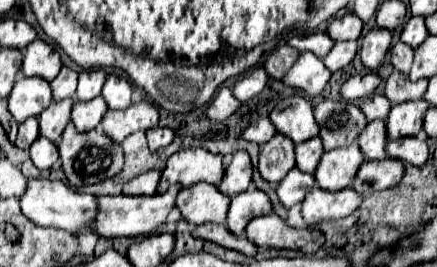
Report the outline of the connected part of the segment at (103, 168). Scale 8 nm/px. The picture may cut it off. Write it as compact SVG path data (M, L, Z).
M71 123L65 127L65 131L61 135L59 159L63 163L65 177L73 187L101 183L109 177L115 177L123 167L123 151L119 149L117 143L113 143L109 137L103 137L101 131L79 133L79 131L75 131L75 127Z

